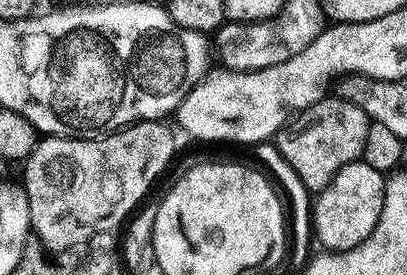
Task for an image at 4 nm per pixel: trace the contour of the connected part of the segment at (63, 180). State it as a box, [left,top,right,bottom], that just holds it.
[21,121,174,253]

